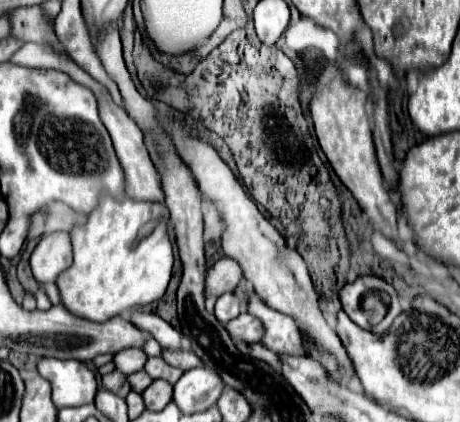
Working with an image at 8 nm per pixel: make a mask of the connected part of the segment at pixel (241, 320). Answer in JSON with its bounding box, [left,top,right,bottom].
[225,314,263,344]

